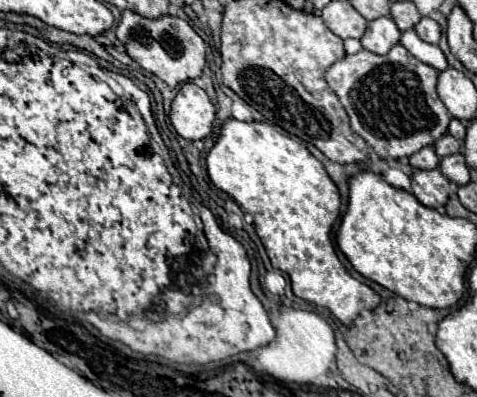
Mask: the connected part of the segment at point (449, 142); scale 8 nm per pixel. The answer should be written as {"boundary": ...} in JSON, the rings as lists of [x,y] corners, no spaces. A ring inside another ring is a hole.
{"boundary":[[[446,134],[446,136],[442,136],[442,138],[438,138],[436,142],[434,142],[434,150],[436,150],[436,154],[442,158],[442,156],[448,156],[448,154],[456,154],[458,150],[460,150],[460,142],[454,138],[454,136],[450,136],[450,134]]]}

